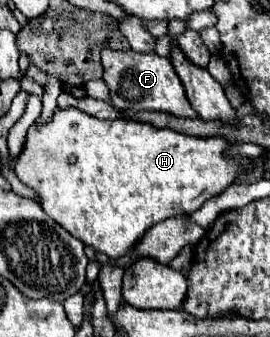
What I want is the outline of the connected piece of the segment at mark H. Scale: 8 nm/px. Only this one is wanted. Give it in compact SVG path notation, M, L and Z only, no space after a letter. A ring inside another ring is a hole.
M70 107L56 109L54 119L48 125L30 127L24 151L16 161L16 175L40 195L46 215L50 215L84 245L92 245L110 259L118 259L126 255L152 225L168 217L194 213L210 197L220 195L230 183L234 183L238 175L254 169L248 157L228 157L226 151L230 145L232 143L224 137L190 137L132 119L102 121ZM70 155L76 157L74 163L68 163Z

